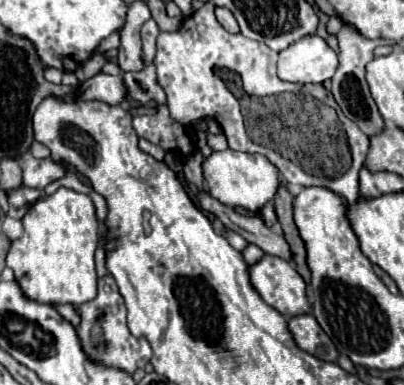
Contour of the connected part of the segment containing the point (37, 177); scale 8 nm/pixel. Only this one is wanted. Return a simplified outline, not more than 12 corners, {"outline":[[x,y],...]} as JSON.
{"outline":[[19,159],[23,185],[43,189],[65,175],[51,159]]}

